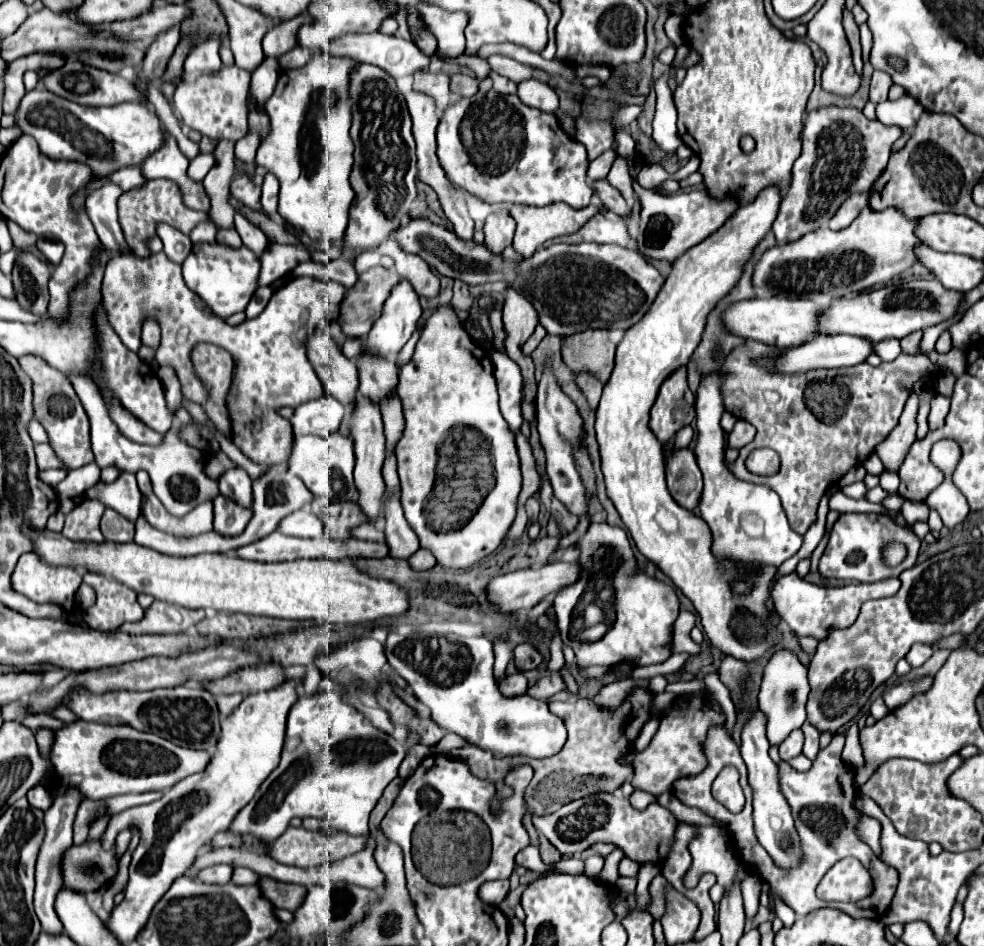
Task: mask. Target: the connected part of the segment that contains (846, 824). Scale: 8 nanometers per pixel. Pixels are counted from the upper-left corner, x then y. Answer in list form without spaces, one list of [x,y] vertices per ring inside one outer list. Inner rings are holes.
[[[726,724],[722,726],[712,726],[706,742],[704,742],[704,754],[708,760],[708,766],[704,768],[704,772],[700,772],[700,776],[688,776],[688,778],[680,778],[676,780],[676,784],[672,786],[672,794],[690,808],[698,808],[702,810],[706,816],[714,818],[716,822],[722,824],[722,828],[726,830],[726,834],[730,836],[730,844],[736,846],[736,856],[738,860],[748,868],[750,874],[760,876],[764,882],[768,882],[778,894],[782,894],[782,898],[786,898],[786,904],[796,912],[796,916],[806,916],[808,912],[820,910],[820,908],[838,908],[846,914],[850,914],[852,918],[880,918],[888,906],[890,900],[896,892],[896,884],[898,884],[898,876],[896,876],[896,868],[882,864],[880,860],[876,860],[874,852],[870,850],[870,846],[866,846],[864,842],[860,842],[854,834],[854,824],[858,818],[858,810],[852,806],[852,800],[856,796],[856,784],[854,784],[854,772],[852,768],[848,768],[842,760],[840,760],[840,752],[844,748],[844,734],[836,734],[832,738],[832,742],[822,748],[818,752],[818,756],[812,760],[812,768],[806,772],[796,772],[794,768],[790,768],[788,762],[778,762],[778,776],[780,776],[780,790],[792,810],[794,816],[794,824],[800,836],[800,844],[804,850],[802,862],[796,868],[786,868],[780,874],[780,868],[772,862],[772,858],[764,852],[764,848],[752,840],[750,836],[750,814],[752,814],[752,788],[748,784],[748,774],[746,774],[746,766],[742,762],[738,744],[730,738]],[[724,766],[734,766],[740,772],[740,786],[746,794],[746,806],[742,812],[732,814],[728,812],[714,796],[712,796],[712,782],[714,778],[720,774],[720,770]],[[852,856],[856,860],[862,862],[862,866],[870,872],[872,876],[872,884],[874,890],[868,898],[858,900],[858,902],[822,902],[816,898],[816,886],[822,880],[822,876],[826,874],[828,868],[832,868],[838,860]]]

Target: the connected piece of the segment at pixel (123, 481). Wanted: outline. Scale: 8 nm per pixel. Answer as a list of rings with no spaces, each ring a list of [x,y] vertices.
[[[130,472],[120,474],[118,480],[112,482],[112,484],[98,482],[96,486],[92,486],[86,492],[86,496],[94,498],[94,500],[100,500],[102,504],[114,508],[116,512],[120,512],[122,516],[126,516],[132,522],[140,514],[140,498],[142,498],[142,494],[138,490],[136,476],[130,474]]]

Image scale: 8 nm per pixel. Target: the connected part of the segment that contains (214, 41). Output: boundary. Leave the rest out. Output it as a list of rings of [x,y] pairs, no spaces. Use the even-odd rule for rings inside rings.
[[[210,36],[202,44],[198,44],[184,62],[184,72],[216,72],[221,68],[221,59],[218,56],[218,48],[222,45],[222,39]]]

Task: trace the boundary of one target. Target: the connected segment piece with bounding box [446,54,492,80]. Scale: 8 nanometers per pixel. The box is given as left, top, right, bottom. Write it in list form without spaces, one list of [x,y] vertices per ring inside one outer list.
[[[458,56],[458,58],[454,58],[454,60],[450,60],[450,58],[446,58],[446,62],[454,62],[454,64],[460,64],[460,66],[466,66],[466,68],[470,68],[480,80],[482,78],[488,78],[490,76],[490,64],[488,64],[488,60],[486,58],[480,58],[480,56]]]

